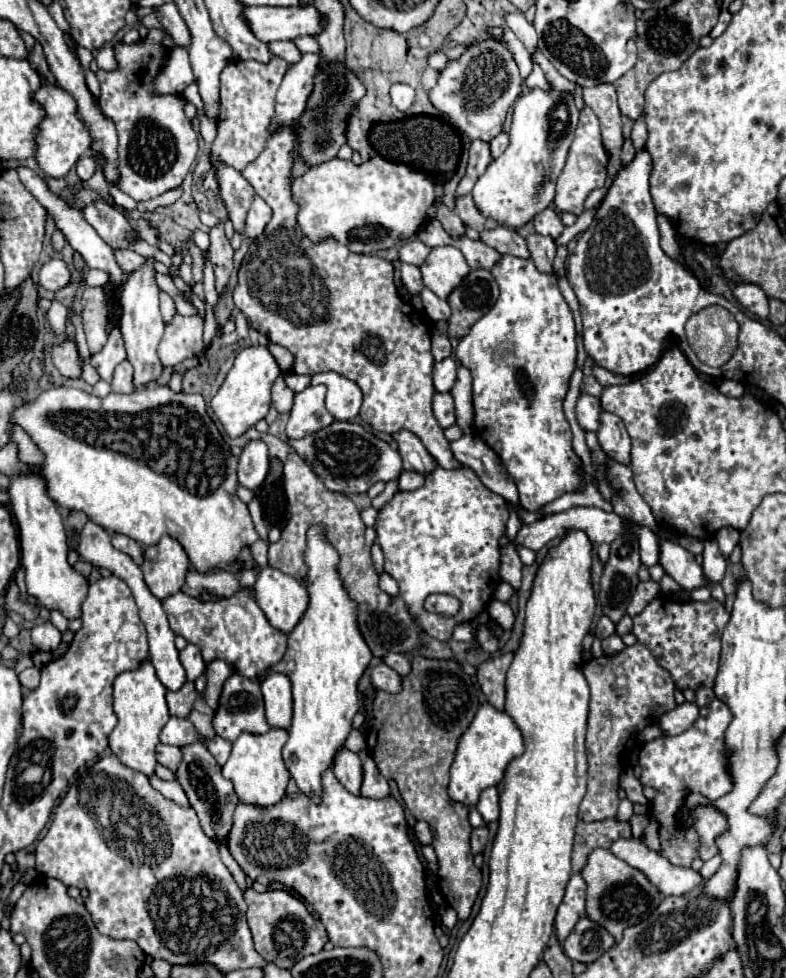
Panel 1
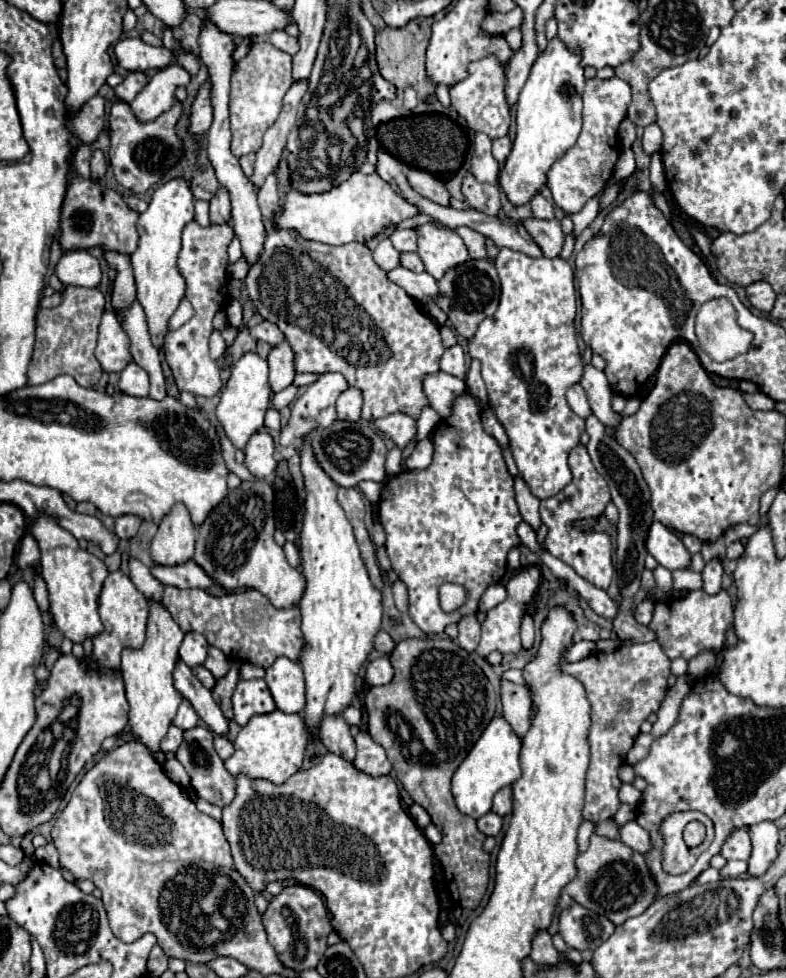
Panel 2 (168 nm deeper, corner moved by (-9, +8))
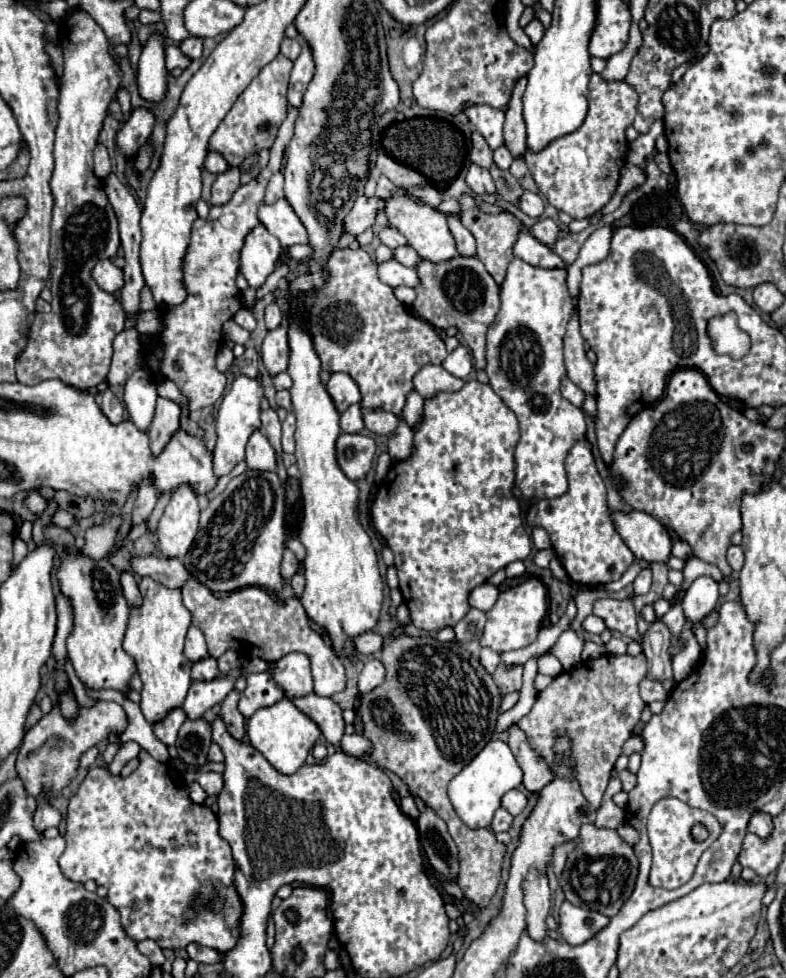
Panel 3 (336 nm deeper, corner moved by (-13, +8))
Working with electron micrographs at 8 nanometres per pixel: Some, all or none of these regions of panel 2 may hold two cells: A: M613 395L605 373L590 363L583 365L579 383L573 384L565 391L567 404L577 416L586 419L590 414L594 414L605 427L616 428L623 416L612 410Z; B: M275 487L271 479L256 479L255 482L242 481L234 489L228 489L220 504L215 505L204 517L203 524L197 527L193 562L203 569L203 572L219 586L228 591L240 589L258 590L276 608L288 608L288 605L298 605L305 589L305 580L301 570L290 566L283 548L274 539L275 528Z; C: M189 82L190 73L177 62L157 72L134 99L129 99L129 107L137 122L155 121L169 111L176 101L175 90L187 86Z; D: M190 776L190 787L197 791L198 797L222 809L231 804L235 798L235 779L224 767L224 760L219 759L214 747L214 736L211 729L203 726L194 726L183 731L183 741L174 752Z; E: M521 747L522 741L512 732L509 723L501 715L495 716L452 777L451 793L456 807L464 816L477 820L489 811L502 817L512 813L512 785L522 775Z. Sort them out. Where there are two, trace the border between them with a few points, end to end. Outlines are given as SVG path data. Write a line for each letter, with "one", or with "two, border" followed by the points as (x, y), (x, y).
A: two, border (579, 383), (586, 398), (592, 413)
B: one
C: one
D: one
E: two, border (511, 785), (503, 786), (492, 797), (491, 810)

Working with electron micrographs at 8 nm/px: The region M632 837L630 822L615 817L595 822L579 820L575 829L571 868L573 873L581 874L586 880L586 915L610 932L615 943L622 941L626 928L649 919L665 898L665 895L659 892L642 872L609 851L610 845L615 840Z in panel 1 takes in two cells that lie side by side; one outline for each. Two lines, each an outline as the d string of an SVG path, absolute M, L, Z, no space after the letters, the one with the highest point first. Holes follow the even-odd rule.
M606 818L595 822L579 820L571 857L573 873L580 873L588 862L588 856L595 848L609 849L615 840L633 837L630 822L618 818Z
M595 848L579 874L587 884L587 917L610 932L615 943L622 941L626 928L633 927L644 919L649 919L652 912L665 898L665 895L659 892L658 888L654 887L642 872L614 856L609 849Z

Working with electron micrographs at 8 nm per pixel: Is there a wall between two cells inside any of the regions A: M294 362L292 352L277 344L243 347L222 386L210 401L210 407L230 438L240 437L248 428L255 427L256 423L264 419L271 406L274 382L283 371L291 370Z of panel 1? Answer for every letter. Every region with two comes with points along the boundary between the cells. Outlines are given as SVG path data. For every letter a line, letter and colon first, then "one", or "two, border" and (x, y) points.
A: two, border (268, 344), (269, 350), (282, 371)

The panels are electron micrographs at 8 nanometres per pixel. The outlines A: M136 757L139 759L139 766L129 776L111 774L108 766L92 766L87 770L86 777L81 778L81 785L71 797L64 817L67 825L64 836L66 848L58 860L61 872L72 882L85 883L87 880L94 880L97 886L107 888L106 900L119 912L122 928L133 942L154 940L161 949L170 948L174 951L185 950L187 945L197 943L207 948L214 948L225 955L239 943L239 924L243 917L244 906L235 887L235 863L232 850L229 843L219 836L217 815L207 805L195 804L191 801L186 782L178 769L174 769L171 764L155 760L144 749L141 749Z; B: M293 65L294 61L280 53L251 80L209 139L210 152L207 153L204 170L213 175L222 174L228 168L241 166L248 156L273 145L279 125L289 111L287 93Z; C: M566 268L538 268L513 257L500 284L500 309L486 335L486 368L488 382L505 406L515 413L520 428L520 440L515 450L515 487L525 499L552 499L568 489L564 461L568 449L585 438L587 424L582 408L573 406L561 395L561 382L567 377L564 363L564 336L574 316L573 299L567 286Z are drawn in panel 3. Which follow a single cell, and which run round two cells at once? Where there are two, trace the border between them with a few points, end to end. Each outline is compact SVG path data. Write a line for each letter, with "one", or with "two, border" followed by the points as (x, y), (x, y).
A: one
B: two, border (210, 151), (218, 151), (231, 166)
C: one

